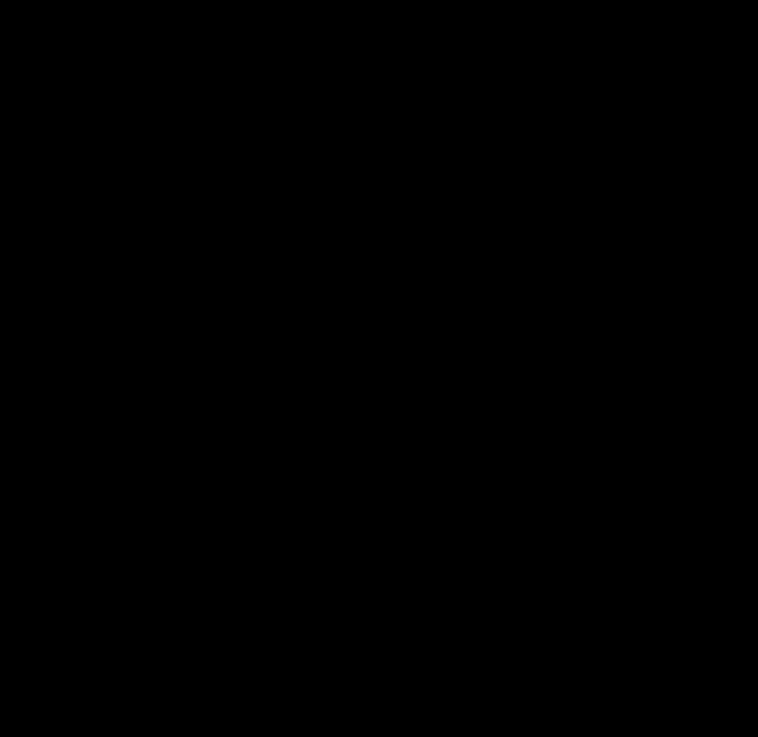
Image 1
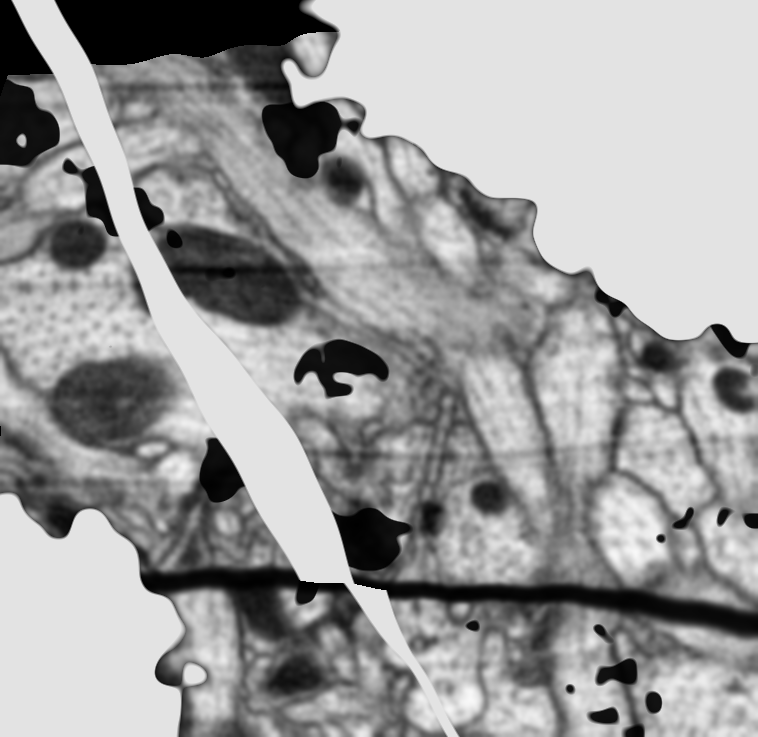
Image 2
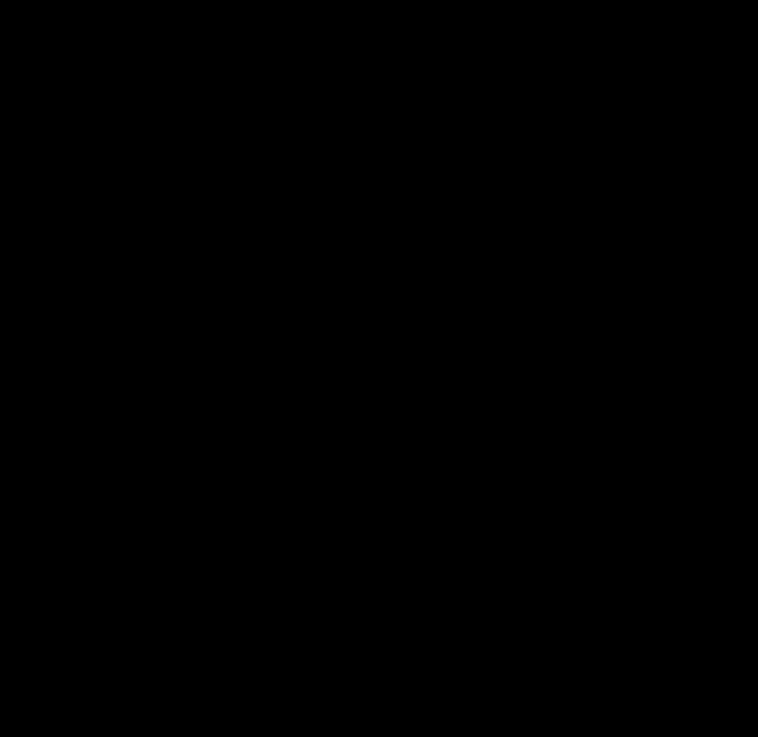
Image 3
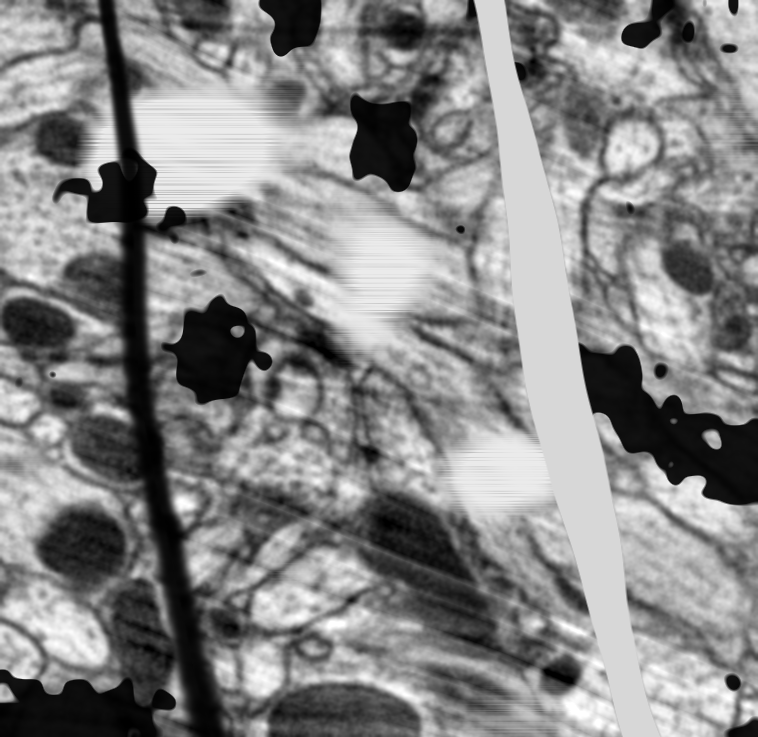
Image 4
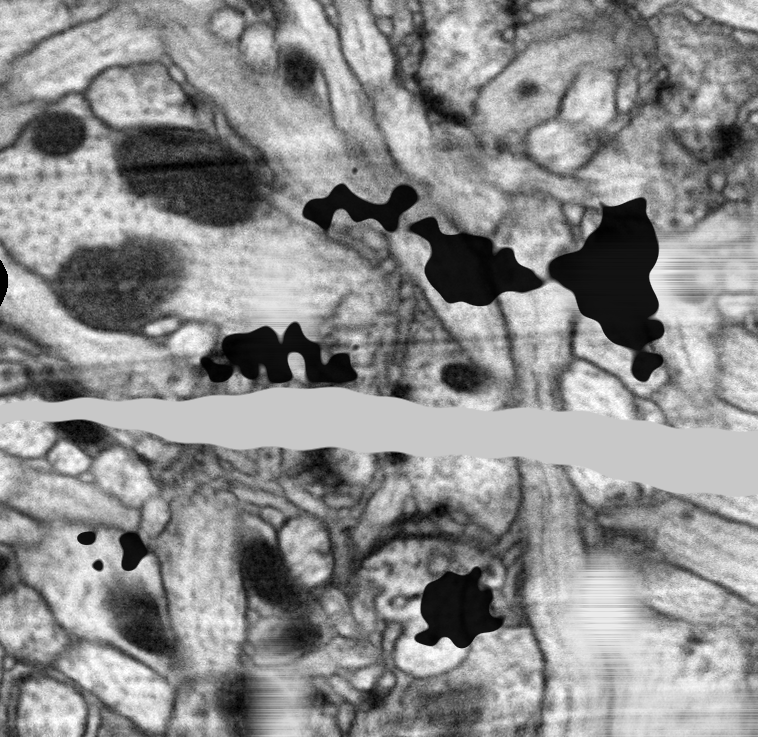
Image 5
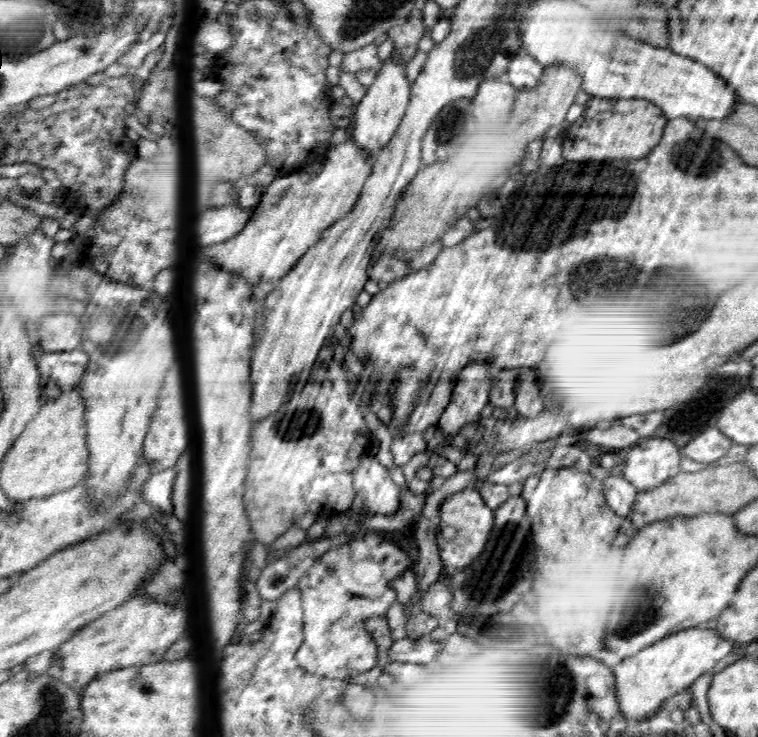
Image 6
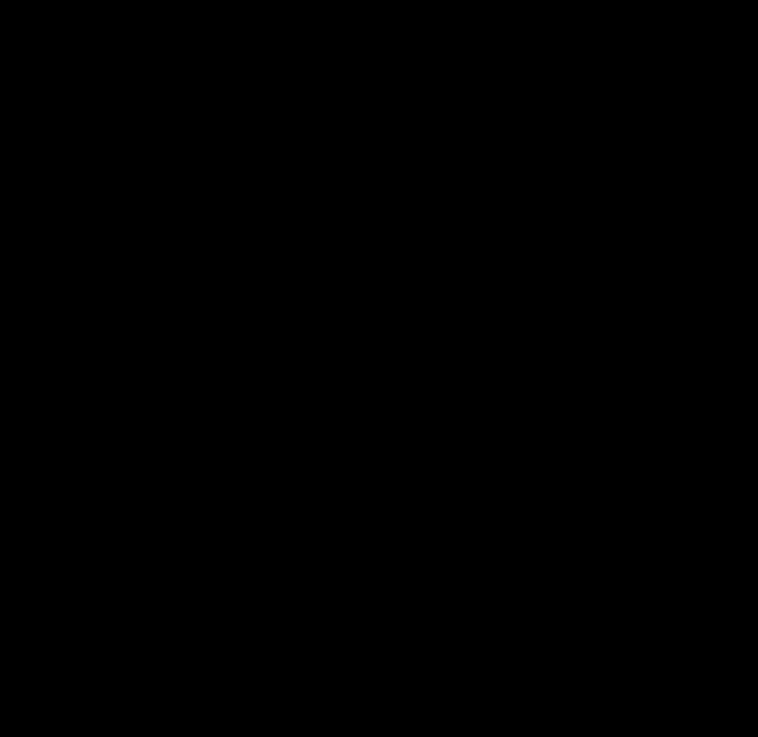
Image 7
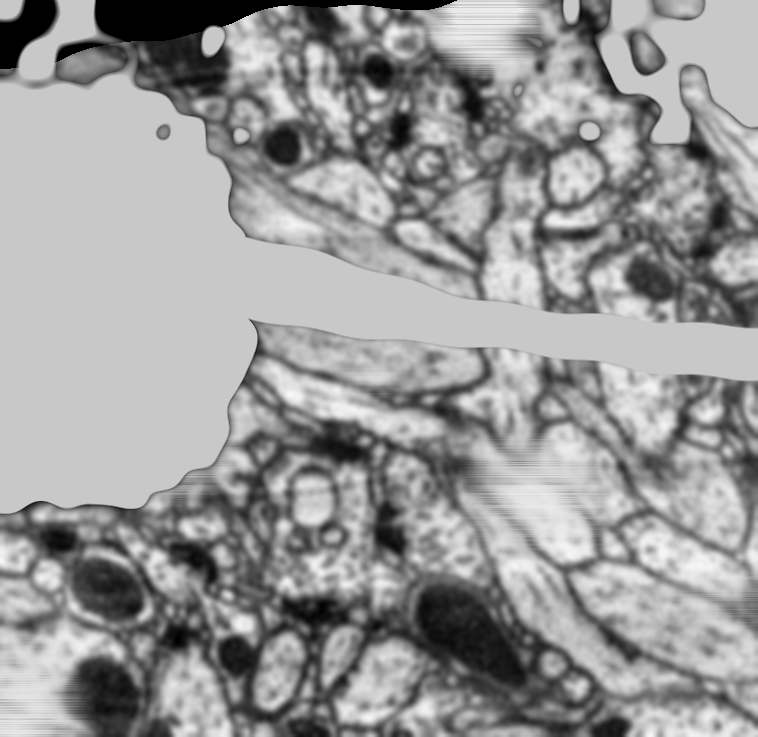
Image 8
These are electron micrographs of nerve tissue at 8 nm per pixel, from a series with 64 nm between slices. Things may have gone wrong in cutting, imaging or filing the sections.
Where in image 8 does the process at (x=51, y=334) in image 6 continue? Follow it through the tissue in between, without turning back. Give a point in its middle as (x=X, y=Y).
(x=711, y=410)

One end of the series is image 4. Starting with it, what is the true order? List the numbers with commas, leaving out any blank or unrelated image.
4, 8, 2, 5, 6

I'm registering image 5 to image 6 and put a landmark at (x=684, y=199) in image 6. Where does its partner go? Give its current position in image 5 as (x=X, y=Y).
(x=76, y=176)

